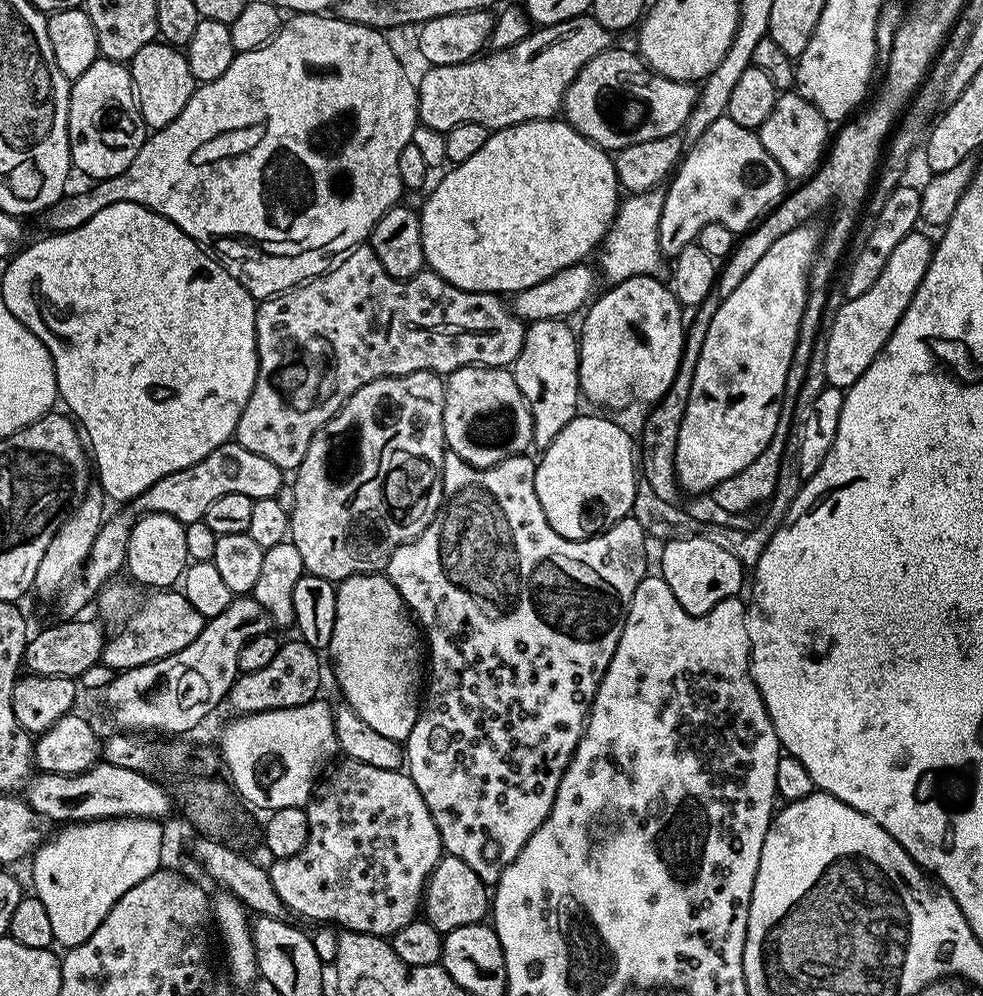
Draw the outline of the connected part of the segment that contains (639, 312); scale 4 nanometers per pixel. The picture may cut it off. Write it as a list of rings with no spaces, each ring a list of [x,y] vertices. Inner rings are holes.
[[[635,276],[629,280],[623,280],[620,284],[612,284],[609,287],[609,292],[601,291],[589,303],[586,311],[583,313],[584,325],[578,328],[578,339],[580,341],[580,390],[583,399],[587,403],[589,400],[590,403],[597,404],[600,407],[597,409],[608,410],[604,408],[610,408],[609,410],[617,410],[635,404],[652,406],[670,390],[670,386],[678,374],[680,360],[683,358],[686,331],[686,318],[684,320],[684,315],[686,315],[686,312],[678,302],[678,298],[672,293],[671,287],[667,283],[664,285],[664,282],[663,279],[654,276]]]

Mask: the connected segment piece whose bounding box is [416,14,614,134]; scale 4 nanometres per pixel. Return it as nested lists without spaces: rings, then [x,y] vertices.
[[[591,14],[566,18],[566,22],[537,27],[518,46],[506,50],[489,51],[474,60],[454,66],[429,67],[428,73],[418,80],[416,110],[421,125],[447,134],[451,128],[466,122],[478,122],[490,130],[509,128],[527,120],[550,120],[563,109],[564,95],[574,78],[598,54],[613,47],[614,36],[604,29]]]

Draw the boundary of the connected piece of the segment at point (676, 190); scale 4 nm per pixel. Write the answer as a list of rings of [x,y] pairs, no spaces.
[[[727,114],[721,116],[718,122],[714,122],[714,126],[710,126],[710,130],[706,130],[706,134],[702,134],[702,138],[695,140],[691,147],[685,151],[679,168],[676,169],[674,175],[671,177],[670,183],[667,185],[666,191],[664,192],[662,218],[660,219],[660,249],[664,252],[665,257],[674,258],[688,244],[693,243],[696,235],[702,230],[702,226],[706,226],[710,222],[719,222],[722,226],[732,229],[732,231],[737,234],[751,229],[769,209],[780,203],[786,192],[784,184],[786,185],[786,177],[782,166],[778,166],[778,162],[774,162],[774,158],[770,158],[770,154],[766,154],[766,146],[762,146],[759,135],[751,128],[738,126],[738,122],[734,122]]]

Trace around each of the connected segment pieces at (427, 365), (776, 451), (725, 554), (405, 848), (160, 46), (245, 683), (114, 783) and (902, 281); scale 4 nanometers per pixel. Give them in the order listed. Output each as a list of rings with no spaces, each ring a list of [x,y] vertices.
[[[357,246],[347,253],[335,266],[328,269],[323,276],[316,276],[313,280],[305,280],[304,283],[296,285],[295,288],[289,288],[287,292],[280,292],[277,296],[269,296],[259,301],[256,309],[256,353],[260,361],[258,362],[258,374],[254,382],[254,390],[250,394],[250,402],[246,402],[246,410],[242,410],[242,418],[238,418],[238,426],[236,427],[236,434],[234,437],[235,443],[240,444],[246,450],[250,450],[250,454],[262,454],[262,458],[266,458],[269,462],[274,462],[274,466],[278,466],[282,470],[295,470],[299,468],[302,458],[306,458],[306,450],[310,446],[310,438],[313,434],[321,428],[326,421],[336,416],[336,411],[342,407],[348,399],[353,396],[358,390],[362,390],[362,386],[366,386],[370,382],[374,382],[383,376],[405,376],[406,374],[414,374],[415,372],[434,372],[437,374],[447,374],[465,368],[471,364],[480,364],[483,368],[508,368],[518,358],[518,354],[522,350],[522,342],[524,341],[524,329],[526,327],[525,321],[520,320],[516,313],[512,311],[507,303],[504,304],[499,295],[494,292],[471,292],[470,290],[462,290],[456,288],[450,282],[446,282],[438,273],[425,270],[419,272],[417,276],[412,276],[408,280],[396,280],[390,274],[386,274],[386,270],[382,266],[382,262],[378,262],[378,254],[374,254],[374,250],[370,246]]]
[[[798,354],[792,360],[792,365],[790,366],[790,371],[787,374],[786,390],[784,391],[784,402],[783,408],[779,414],[778,426],[775,427],[774,438],[771,439],[766,450],[762,452],[755,459],[755,462],[747,467],[744,474],[732,477],[726,482],[722,482],[713,489],[712,495],[710,494],[700,494],[693,497],[693,500],[689,505],[686,506],[686,511],[688,517],[693,523],[700,524],[710,524],[712,526],[720,526],[719,528],[724,528],[729,525],[728,522],[728,512],[740,512],[742,510],[748,509],[754,502],[753,498],[747,496],[746,487],[750,480],[758,480],[758,494],[762,497],[762,500],[769,499],[773,490],[776,488],[778,470],[780,469],[780,464],[785,457],[786,452],[784,452],[784,447],[789,447],[790,436],[788,440],[788,427],[792,424],[792,418],[796,416],[796,402],[798,398],[798,390],[802,386],[802,382],[806,378],[806,366],[808,365],[807,359],[803,355]]]
[[[680,534],[667,541],[660,552],[659,575],[664,577],[670,594],[678,598],[678,606],[692,616],[705,616],[718,602],[741,595],[740,587],[746,584],[746,569],[738,558],[720,544],[719,539],[707,540],[704,536]]]
[[[345,759],[343,763],[338,765],[324,781],[321,782],[320,780],[315,785],[311,800],[306,805],[308,813],[306,846],[302,846],[302,850],[298,850],[298,854],[294,854],[290,858],[275,861],[268,868],[268,877],[272,879],[274,890],[289,913],[297,912],[298,915],[305,916],[308,920],[322,920],[318,922],[331,922],[336,926],[341,924],[339,927],[349,932],[365,932],[371,936],[390,938],[398,930],[402,930],[402,926],[406,926],[411,920],[417,919],[422,908],[424,888],[428,885],[430,874],[438,866],[440,857],[445,855],[444,843],[438,834],[438,826],[434,826],[432,812],[426,806],[418,786],[414,786],[414,782],[409,778],[407,771],[378,770],[378,766],[366,766],[366,762],[358,762],[357,760]]]
[[[153,42],[142,46],[130,62],[132,86],[136,93],[136,102],[140,106],[140,116],[149,129],[165,128],[190,102],[198,82],[188,65],[188,57],[181,49],[171,44]]]
[[[293,638],[292,641],[281,643],[278,654],[262,670],[254,670],[237,675],[236,681],[226,697],[227,707],[232,707],[236,714],[278,710],[279,708],[302,706],[311,700],[317,699],[320,688],[320,656],[317,649],[311,648],[305,640]]]
[[[103,762],[73,776],[40,772],[33,775],[26,785],[26,801],[37,815],[48,822],[115,820],[117,816],[163,821],[172,804],[174,808],[174,800],[169,789],[167,792],[158,781],[152,779],[156,778],[134,770],[122,770],[122,766],[110,766]]]
[[[917,230],[906,234],[906,238],[902,238],[902,242],[898,242],[898,246],[894,246],[890,258],[886,261],[886,266],[882,266],[882,274],[878,274],[878,282],[874,282],[874,286],[870,286],[870,290],[866,290],[866,294],[858,294],[858,298],[853,300],[847,299],[841,309],[838,310],[838,314],[834,318],[833,328],[827,331],[829,345],[826,346],[826,378],[829,385],[836,386],[841,383],[840,376],[836,373],[836,359],[839,356],[840,364],[844,368],[863,370],[866,366],[870,366],[870,362],[886,346],[886,342],[890,338],[894,326],[898,326],[902,314],[906,314],[906,306],[910,306],[910,302],[930,266],[930,258],[932,257],[933,237],[928,237],[927,234],[929,235],[929,233],[923,231]]]

